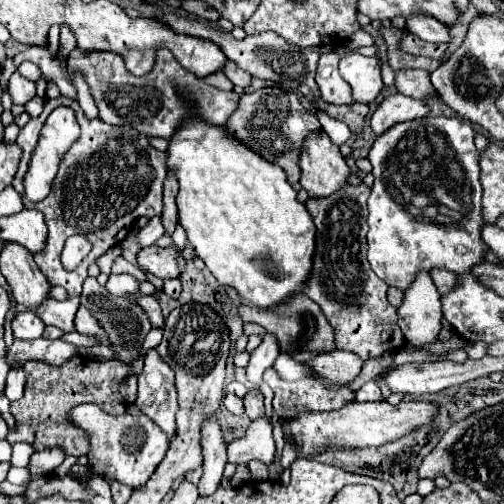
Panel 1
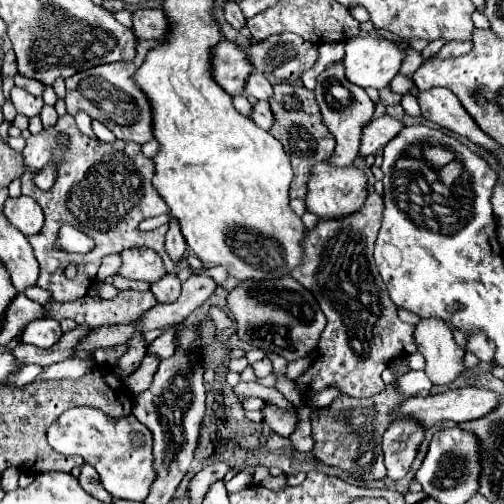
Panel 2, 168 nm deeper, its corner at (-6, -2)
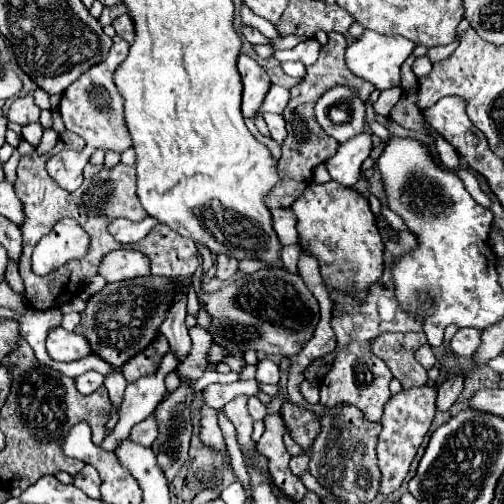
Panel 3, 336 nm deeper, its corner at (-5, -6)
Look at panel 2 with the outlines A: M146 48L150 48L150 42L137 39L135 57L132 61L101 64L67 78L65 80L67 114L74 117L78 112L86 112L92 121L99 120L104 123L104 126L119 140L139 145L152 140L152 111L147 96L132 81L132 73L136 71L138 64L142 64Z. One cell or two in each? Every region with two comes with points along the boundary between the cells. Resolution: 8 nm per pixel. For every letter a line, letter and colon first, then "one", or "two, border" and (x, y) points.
A: one

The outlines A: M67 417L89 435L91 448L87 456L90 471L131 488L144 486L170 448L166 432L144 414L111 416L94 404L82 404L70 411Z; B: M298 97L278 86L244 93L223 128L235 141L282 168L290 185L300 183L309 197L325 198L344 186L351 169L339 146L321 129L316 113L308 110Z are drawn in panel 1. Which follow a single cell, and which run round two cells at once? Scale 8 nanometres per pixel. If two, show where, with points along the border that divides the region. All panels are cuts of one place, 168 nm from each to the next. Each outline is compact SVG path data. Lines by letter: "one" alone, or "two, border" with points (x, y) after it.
A: one
B: two, border (320, 129), (311, 131), (301, 143), (297, 156), (299, 182)

